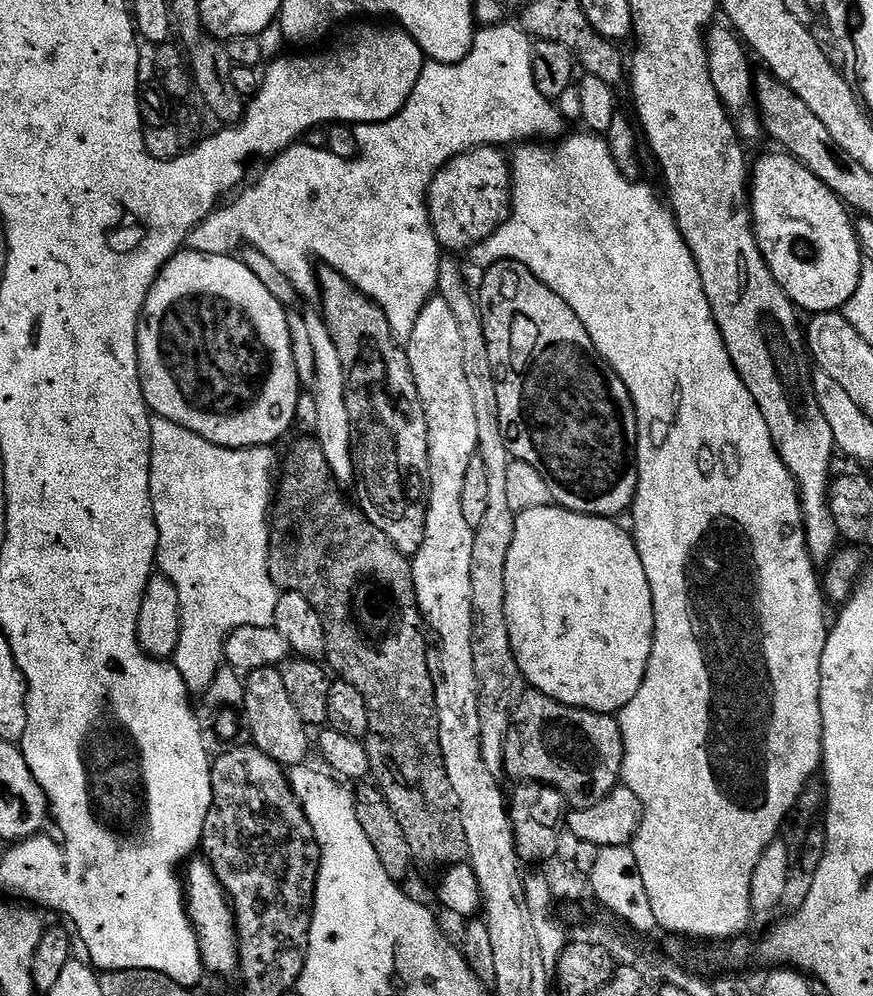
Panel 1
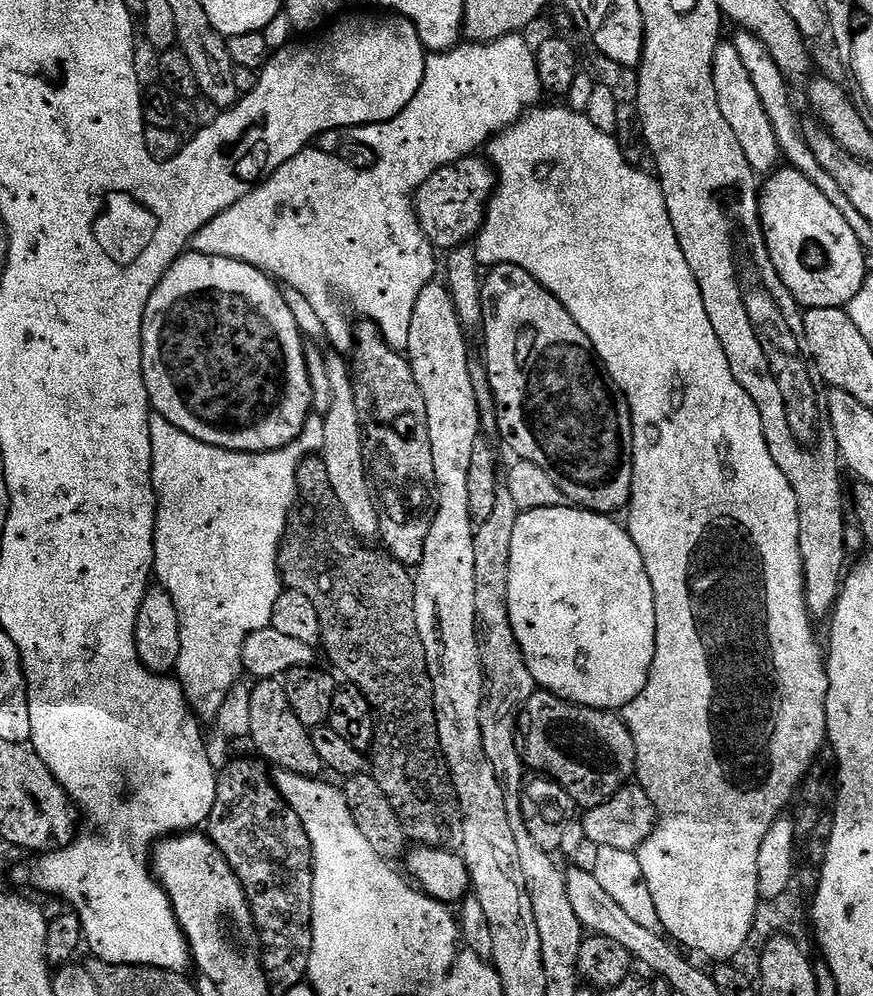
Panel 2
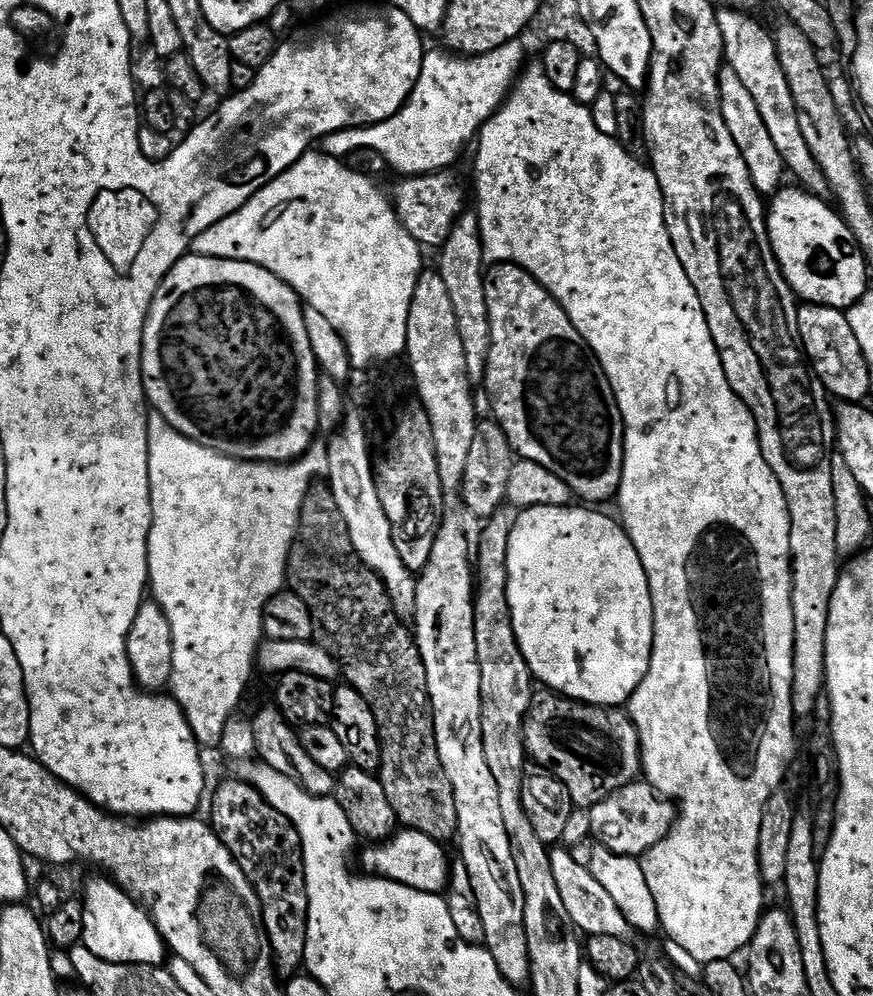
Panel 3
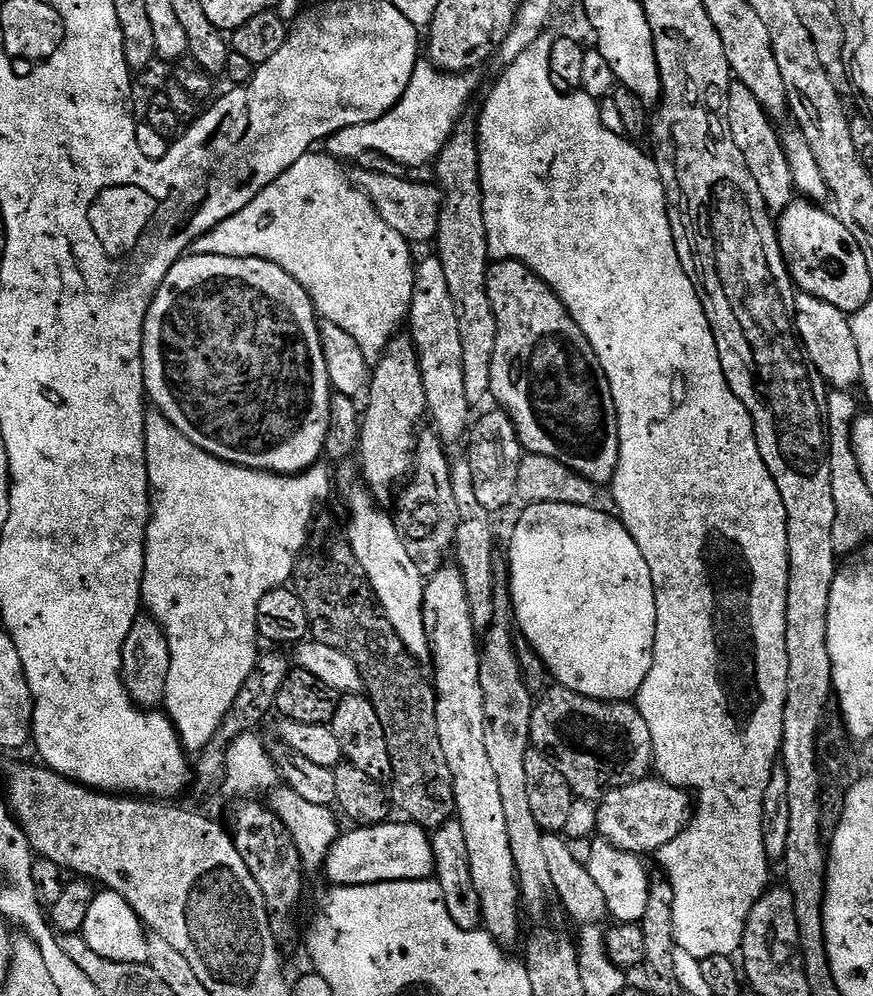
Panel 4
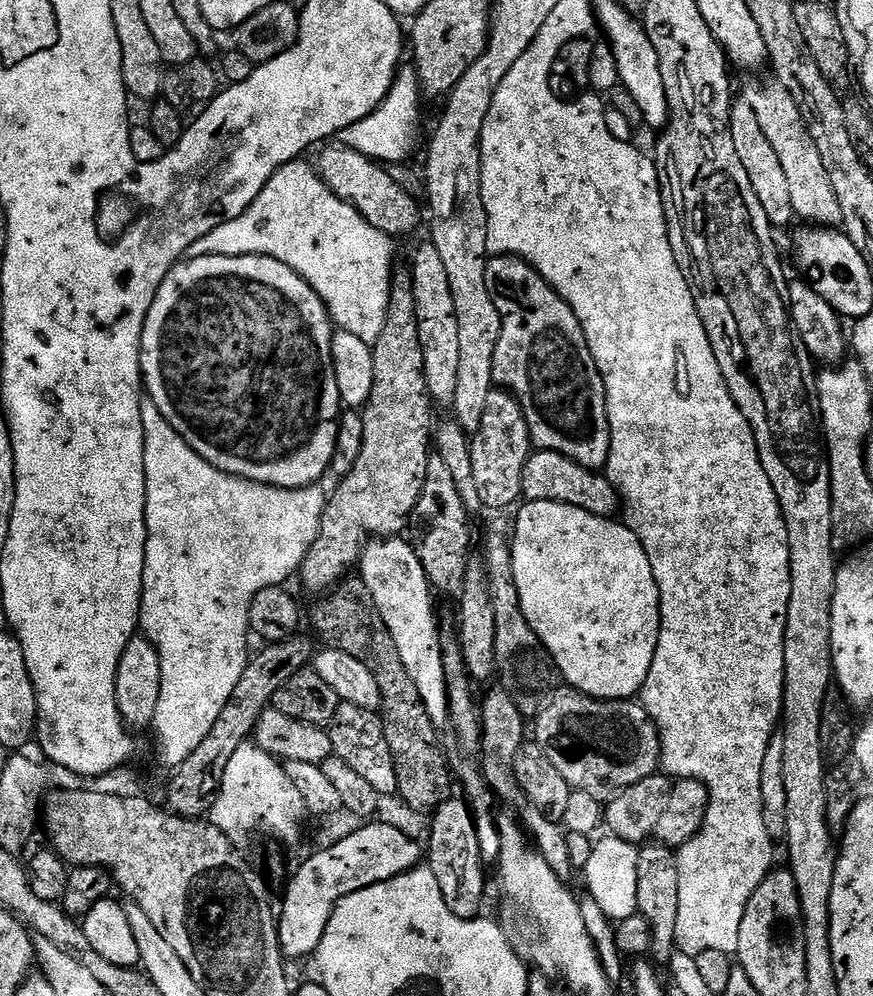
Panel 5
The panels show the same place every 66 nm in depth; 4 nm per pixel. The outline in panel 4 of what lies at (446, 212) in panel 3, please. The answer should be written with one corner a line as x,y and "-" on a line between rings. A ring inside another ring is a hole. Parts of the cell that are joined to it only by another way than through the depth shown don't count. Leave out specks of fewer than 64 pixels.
357,171
354,183
361,192
370,198
376,207
376,213
390,226
390,230
398,230
408,243
419,246
435,241
436,231
440,225
440,210
444,206
444,193
435,183
415,184
411,178
390,178
390,174
374,174
373,172

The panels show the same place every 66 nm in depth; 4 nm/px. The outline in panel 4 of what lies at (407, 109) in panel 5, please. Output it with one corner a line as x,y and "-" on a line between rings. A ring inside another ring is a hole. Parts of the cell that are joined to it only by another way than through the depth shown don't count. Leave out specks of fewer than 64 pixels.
421,62
417,64
414,74
410,78
410,86
406,86
406,94
385,116
378,118
369,124
358,126
354,130
354,136
365,152
381,152
386,158
404,165
405,169
420,168
423,164
431,165
439,156
446,142
452,136
457,124
465,119
468,103
472,100
472,91
476,84
472,81
473,77
468,74
457,74
454,72
442,72
435,66
429,66

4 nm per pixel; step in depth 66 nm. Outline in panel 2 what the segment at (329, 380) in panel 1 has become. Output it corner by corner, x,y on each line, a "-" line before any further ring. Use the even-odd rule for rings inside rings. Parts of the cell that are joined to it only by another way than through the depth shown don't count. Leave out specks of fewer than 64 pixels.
332,354
326,359
326,370
330,376
330,387
333,395
330,403
330,410
322,416
324,422
324,429
322,430
322,446
324,451
322,459
326,466
326,474
328,475
328,487
331,495
336,495
336,500
340,503
339,511
344,511
343,519
346,521
347,527
351,529
357,537
368,538
364,536
373,536
373,538
380,535
380,523
378,522
378,512
376,510
376,502
372,498
372,493
368,486
368,475
364,469
364,451
362,450
362,430
358,422
358,406
354,406
354,386
352,385
352,374
350,371
350,364
347,359
344,360
343,355

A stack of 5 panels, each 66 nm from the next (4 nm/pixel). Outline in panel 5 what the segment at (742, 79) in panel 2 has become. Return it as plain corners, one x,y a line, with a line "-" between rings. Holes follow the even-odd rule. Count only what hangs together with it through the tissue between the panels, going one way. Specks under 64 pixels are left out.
742,98
737,99
730,110
730,138
734,138
734,150
738,150
742,166
746,166
750,186
754,186
758,202
762,202
766,218
770,218
773,229
780,230
786,227
796,216
794,202
790,202
790,182
782,171
782,162
778,162
778,154
774,154
774,146
770,146
761,124
758,123
757,115

